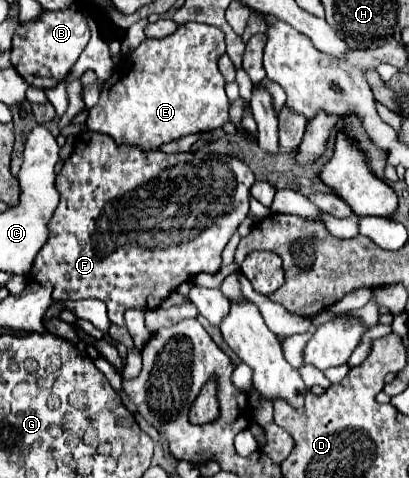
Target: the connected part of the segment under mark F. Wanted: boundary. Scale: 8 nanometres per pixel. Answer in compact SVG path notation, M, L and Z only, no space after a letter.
M85 131L85 133L77 135L73 153L65 161L63 169L57 175L57 191L61 193L61 201L59 201L59 205L57 205L57 209L55 209L51 221L49 221L51 235L49 235L43 251L39 251L37 261L35 261L29 277L39 279L41 283L51 281L55 285L55 291L53 291L55 301L77 301L77 299L101 299L101 301L105 301L111 323L121 327L123 325L123 313L129 307L155 309L171 293L171 289L175 291L183 281L193 279L201 271L205 271L205 273L217 273L219 271L223 247L227 245L227 241L231 239L231 235L239 227L239 223L249 215L249 197L251 197L249 189L251 189L253 183L255 183L253 171L241 159L235 159L231 155L201 153L201 151L167 155L159 149L143 151L137 145L117 145L107 135L101 135L101 133L95 133L95 131Z

